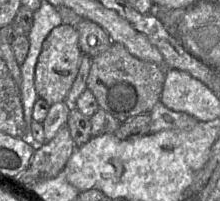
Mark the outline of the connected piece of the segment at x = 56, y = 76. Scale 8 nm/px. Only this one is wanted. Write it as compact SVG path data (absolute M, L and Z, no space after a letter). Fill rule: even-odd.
M62 23L52 29L42 44L35 67L34 86L38 98L45 100L49 106L65 101L78 74L82 55L83 53L79 47L79 33L76 26Z

